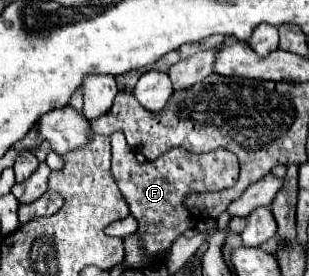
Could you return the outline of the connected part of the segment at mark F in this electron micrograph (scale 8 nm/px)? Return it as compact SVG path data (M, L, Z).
M123 133L111 135L111 173L113 179L125 197L131 215L139 221L139 237L141 245L149 255L157 251L167 251L171 243L183 235L187 229L195 227L195 219L183 205L189 193L203 193L203 191L221 191L237 183L239 177L239 163L235 155L227 149L215 149L209 153L191 153L185 149L171 149L159 159L137 163L135 153L125 140Z

